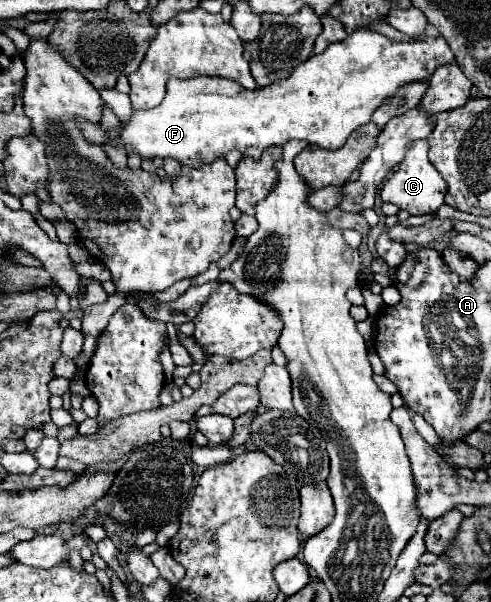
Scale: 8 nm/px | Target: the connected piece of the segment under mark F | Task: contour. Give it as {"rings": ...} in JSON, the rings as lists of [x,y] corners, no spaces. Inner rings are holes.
{"rings":[[[369,28],[353,30],[345,40],[329,44],[321,54],[313,54],[299,68],[295,68],[287,78],[277,80],[265,88],[245,90],[237,80],[221,78],[221,76],[197,76],[189,80],[169,78],[163,102],[155,108],[133,110],[129,122],[121,122],[119,134],[109,138],[109,132],[91,120],[77,120],[81,134],[89,144],[105,146],[113,144],[117,148],[125,148],[125,152],[137,152],[141,160],[153,162],[155,158],[173,158],[181,166],[201,168],[203,164],[211,164],[215,158],[223,158],[231,150],[239,150],[243,156],[251,156],[253,160],[261,158],[261,152],[273,144],[285,144],[289,140],[307,140],[309,144],[317,144],[325,150],[341,148],[347,138],[361,126],[371,120],[371,114],[401,86],[411,82],[425,82],[433,74],[433,70],[441,64],[455,62],[455,54],[449,48],[443,36],[429,38],[419,36],[411,42],[397,42]]]}

